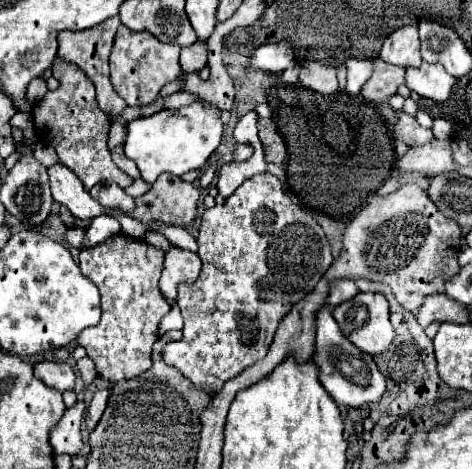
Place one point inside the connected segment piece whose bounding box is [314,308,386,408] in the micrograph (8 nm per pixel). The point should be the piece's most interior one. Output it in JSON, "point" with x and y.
{"point":[352,378]}

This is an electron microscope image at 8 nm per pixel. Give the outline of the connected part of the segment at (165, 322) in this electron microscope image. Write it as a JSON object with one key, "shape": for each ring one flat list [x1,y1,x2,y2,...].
{"shape":[[175,303,171,306,171,310,162,319,159,326,159,335,163,335,171,330,182,330,184,321,178,305]]}

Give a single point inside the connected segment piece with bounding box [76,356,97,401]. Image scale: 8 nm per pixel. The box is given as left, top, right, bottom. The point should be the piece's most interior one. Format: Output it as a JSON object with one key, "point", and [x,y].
{"point":[86,367]}

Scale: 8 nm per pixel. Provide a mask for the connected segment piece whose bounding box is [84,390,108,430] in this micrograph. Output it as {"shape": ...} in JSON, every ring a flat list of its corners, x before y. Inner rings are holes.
{"shape":[[98,390,98,392,94,394,92,404,90,404,90,408,88,408,88,414,86,414,86,420,84,420,88,430,94,430,94,428,96,428,102,412,104,412,104,408,106,408,106,400,108,400,108,390]]}

